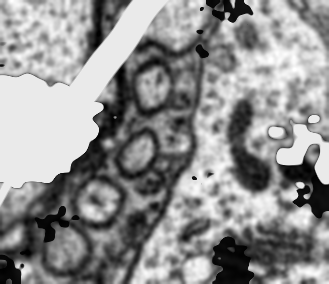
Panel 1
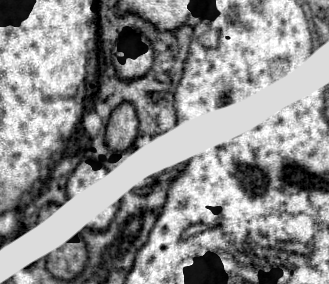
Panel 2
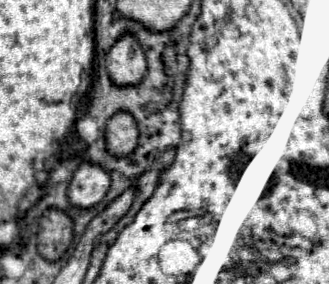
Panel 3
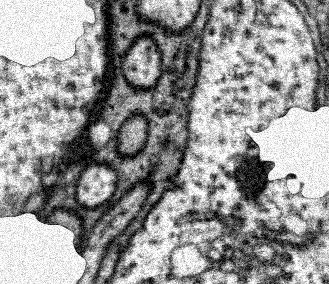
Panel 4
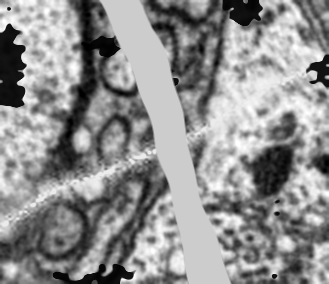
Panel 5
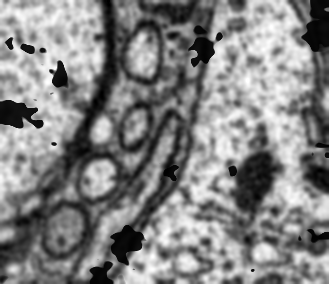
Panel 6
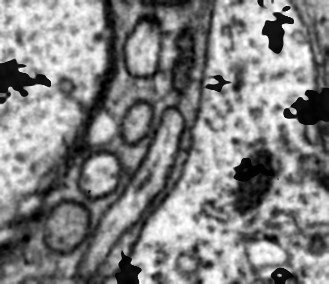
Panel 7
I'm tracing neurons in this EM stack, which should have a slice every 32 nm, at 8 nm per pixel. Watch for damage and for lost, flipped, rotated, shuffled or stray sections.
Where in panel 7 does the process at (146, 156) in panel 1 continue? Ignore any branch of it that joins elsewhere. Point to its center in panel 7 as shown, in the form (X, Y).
(138, 121)

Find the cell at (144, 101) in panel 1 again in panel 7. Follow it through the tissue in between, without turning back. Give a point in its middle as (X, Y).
(142, 51)

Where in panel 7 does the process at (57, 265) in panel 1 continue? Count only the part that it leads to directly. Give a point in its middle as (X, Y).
(67, 226)

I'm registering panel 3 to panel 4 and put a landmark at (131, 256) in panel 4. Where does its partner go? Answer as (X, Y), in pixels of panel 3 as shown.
(120, 251)

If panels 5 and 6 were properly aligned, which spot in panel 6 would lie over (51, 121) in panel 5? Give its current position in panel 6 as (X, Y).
(71, 113)

